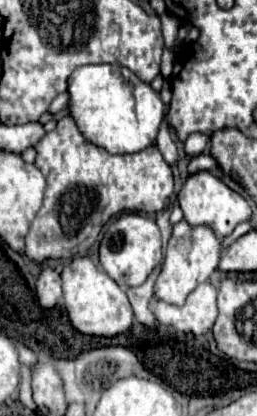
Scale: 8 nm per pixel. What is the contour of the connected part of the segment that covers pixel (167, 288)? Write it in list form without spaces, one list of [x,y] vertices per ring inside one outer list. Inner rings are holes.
[[[180,221],[174,225],[172,237],[168,241],[166,247],[166,257],[164,257],[164,265],[162,271],[154,283],[154,297],[160,301],[166,301],[170,305],[184,305],[186,297],[204,281],[208,281],[208,277],[212,275],[212,271],[218,267],[218,259],[220,259],[220,239],[214,235],[214,231],[210,227],[190,227],[186,221]]]

